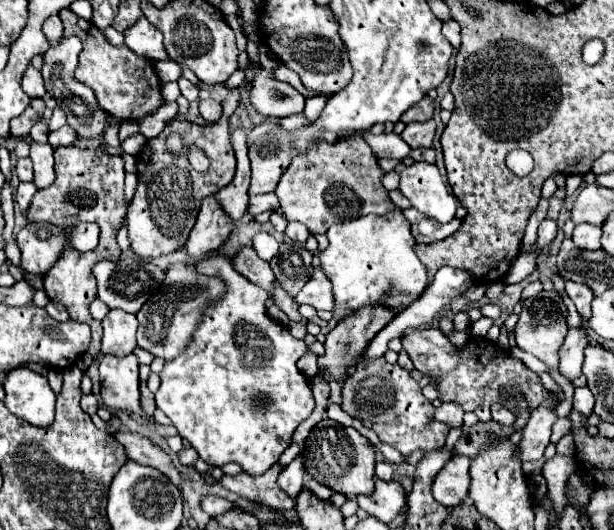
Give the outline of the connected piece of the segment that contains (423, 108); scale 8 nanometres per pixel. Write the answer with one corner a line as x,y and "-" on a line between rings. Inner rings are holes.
425,96
423,100
419,100
417,104
413,104
409,110
405,110
401,114
401,122
409,124
409,122
425,122
433,118
433,100
431,96

